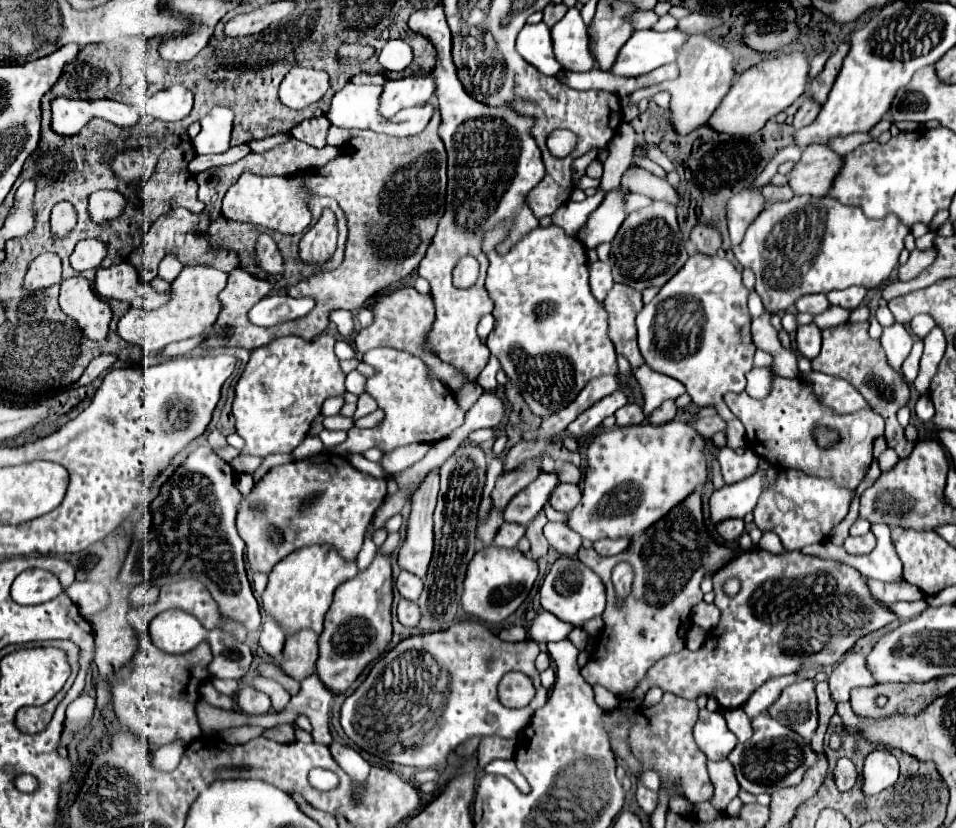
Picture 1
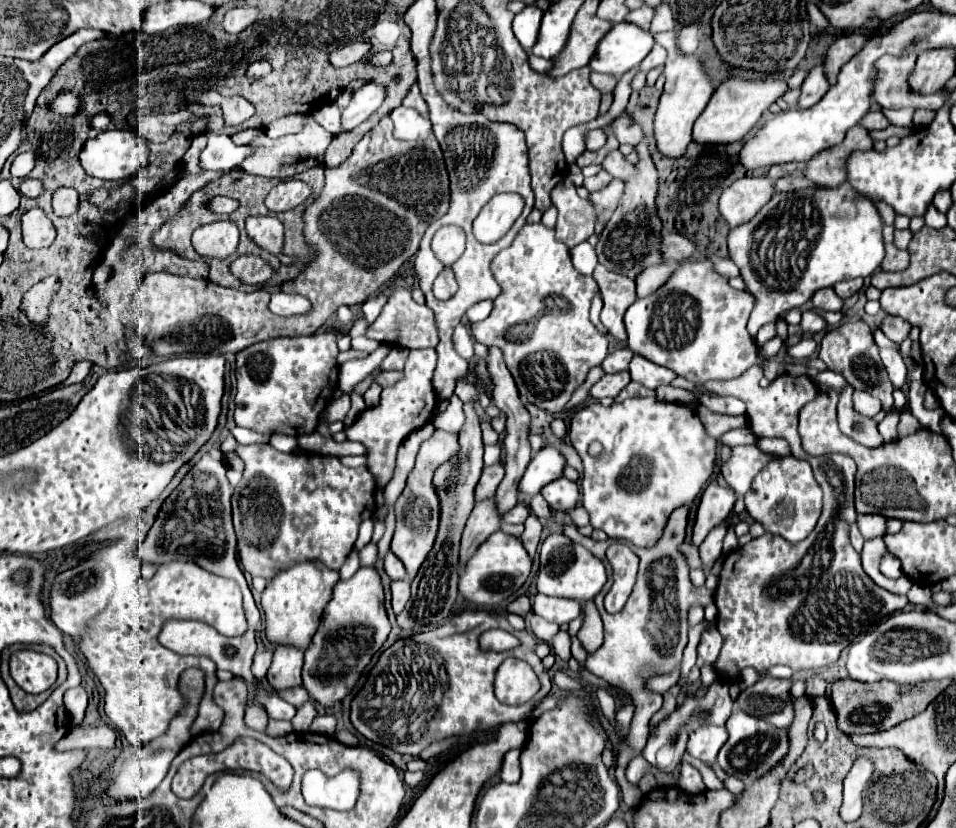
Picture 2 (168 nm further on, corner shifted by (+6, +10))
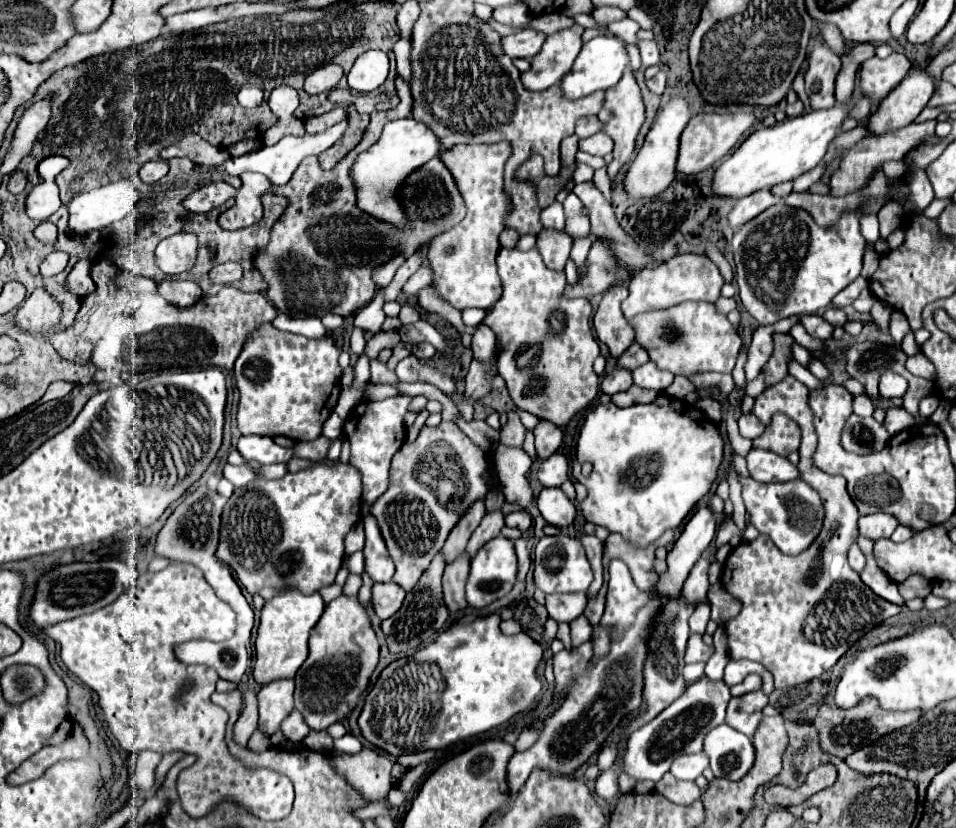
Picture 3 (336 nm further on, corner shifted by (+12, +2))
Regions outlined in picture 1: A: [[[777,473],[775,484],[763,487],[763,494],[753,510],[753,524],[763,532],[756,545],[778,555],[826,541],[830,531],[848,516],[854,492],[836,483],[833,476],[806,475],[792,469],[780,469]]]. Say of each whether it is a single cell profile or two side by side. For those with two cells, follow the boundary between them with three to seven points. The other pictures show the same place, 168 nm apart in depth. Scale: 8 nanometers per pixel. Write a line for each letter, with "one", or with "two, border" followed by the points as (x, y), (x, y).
A: two, border (763, 532), (766, 530), (773, 532), (780, 539), (781, 544), (786, 550)

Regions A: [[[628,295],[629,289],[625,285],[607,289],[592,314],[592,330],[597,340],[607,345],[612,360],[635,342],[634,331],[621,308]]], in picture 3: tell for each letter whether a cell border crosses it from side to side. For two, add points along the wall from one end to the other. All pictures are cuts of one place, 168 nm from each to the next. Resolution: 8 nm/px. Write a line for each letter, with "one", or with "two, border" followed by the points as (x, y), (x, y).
A: one

